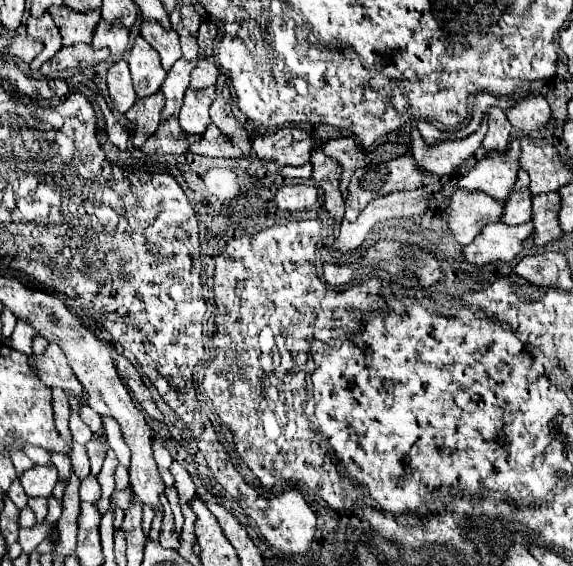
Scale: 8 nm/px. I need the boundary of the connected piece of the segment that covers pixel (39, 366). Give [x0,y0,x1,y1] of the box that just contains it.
[34,344,84,406]

